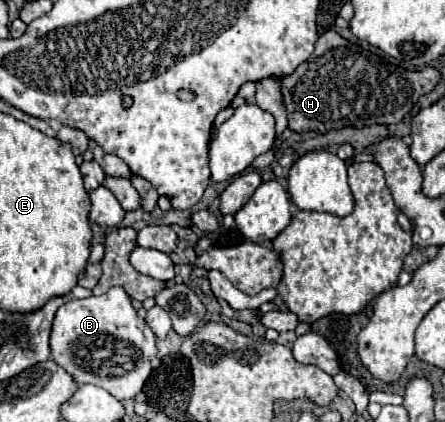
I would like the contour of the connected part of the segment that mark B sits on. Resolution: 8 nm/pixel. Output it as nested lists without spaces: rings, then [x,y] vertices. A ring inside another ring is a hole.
[[[111,287],[101,297],[71,299],[57,309],[51,331],[51,357],[63,365],[77,383],[91,383],[109,391],[115,399],[137,397],[151,375],[151,359],[157,355],[157,337],[139,319],[123,287]]]

